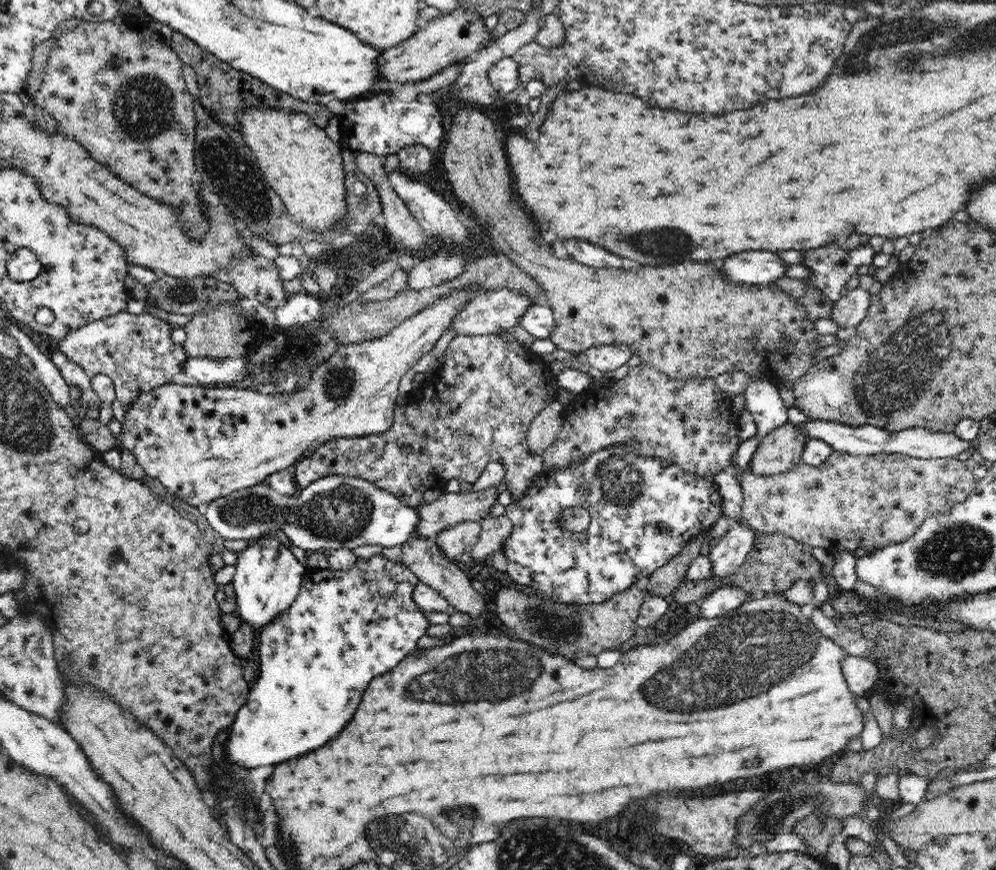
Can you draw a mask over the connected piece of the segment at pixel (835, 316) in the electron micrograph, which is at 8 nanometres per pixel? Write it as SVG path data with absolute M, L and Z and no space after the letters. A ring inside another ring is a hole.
M861 287L848 289L847 293L833 304L829 318L836 322L840 329L858 326L866 316L870 299L870 293Z

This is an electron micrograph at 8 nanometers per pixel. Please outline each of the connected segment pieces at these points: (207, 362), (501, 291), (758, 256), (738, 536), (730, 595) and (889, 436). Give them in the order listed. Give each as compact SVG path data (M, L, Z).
M188 357L184 374L198 380L201 386L219 386L225 382L242 381L246 378L247 357L210 359Z
M501 287L496 290L482 290L463 306L462 312L451 322L454 334L460 335L488 335L499 334L502 330L511 330L522 320L523 314L534 304L527 294L520 290L508 290Z
M740 252L720 260L728 280L740 285L771 284L778 278L786 277L790 264L786 264L774 252Z
M745 521L730 523L726 533L716 540L716 545L707 556L712 563L711 578L724 578L744 564L755 540L756 531Z
M724 585L712 591L699 602L699 611L704 619L714 619L744 604L749 597L736 585Z
M815 419L812 422L802 422L802 424L797 424L797 426L800 428L800 433L803 432L807 438L823 440L834 451L853 455L872 455L874 452L884 452L906 454L912 458L923 459L957 458L964 450L970 450L970 447L978 447L978 440L962 441L953 432L930 431L922 427L904 429L893 433L872 425L850 426L844 423Z

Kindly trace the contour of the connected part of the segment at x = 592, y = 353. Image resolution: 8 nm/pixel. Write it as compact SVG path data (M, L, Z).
M600 345L582 353L589 366L602 374L626 364L633 354L626 345Z

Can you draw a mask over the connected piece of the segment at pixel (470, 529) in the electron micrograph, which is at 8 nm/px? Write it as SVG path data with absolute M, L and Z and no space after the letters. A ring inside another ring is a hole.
M464 521L446 528L434 537L434 541L448 558L458 560L474 548L481 530L478 521Z

